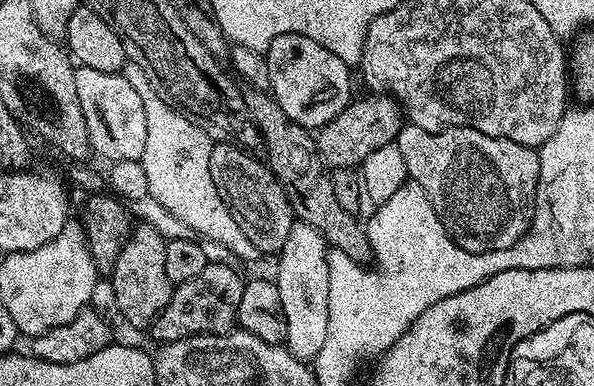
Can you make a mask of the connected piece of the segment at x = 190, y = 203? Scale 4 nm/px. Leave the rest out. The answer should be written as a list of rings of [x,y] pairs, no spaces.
[[[125,63],[122,75],[126,82],[130,82],[130,86],[134,86],[134,90],[138,90],[138,95],[142,97],[148,111],[146,150],[144,157],[139,160],[140,165],[146,170],[148,195],[162,202],[162,206],[166,206],[166,210],[170,210],[170,214],[174,214],[174,218],[178,218],[180,225],[189,233],[226,246],[229,253],[235,257],[237,255],[242,260],[250,259],[254,256],[250,238],[246,238],[242,226],[234,222],[226,202],[222,202],[214,186],[214,178],[210,178],[210,150],[214,142],[201,128],[194,126],[178,113],[163,106],[158,107],[146,74],[142,74],[142,70],[136,64]]]

